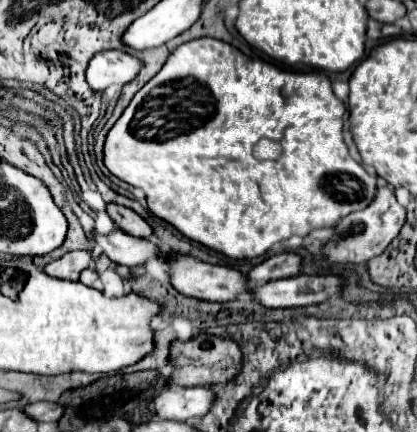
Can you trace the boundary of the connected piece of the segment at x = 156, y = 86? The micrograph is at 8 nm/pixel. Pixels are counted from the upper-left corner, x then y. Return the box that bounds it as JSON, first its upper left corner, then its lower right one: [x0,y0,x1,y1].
[105,38,377,260]

